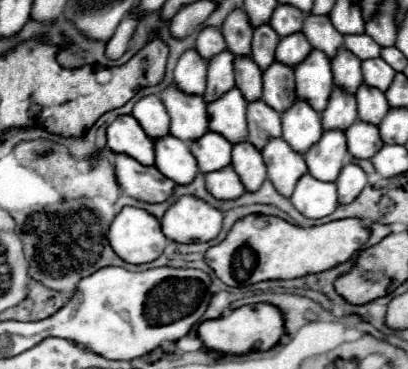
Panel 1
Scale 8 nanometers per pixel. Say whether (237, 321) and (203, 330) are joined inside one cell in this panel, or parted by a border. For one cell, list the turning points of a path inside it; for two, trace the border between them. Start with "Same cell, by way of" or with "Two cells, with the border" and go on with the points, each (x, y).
Same cell, by way of (220, 323)

